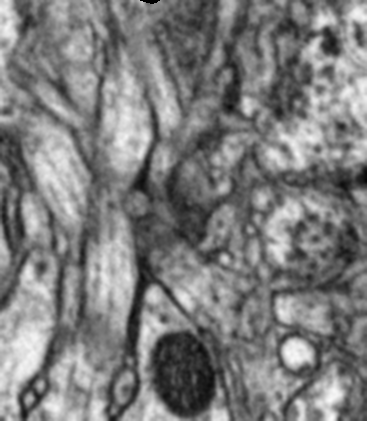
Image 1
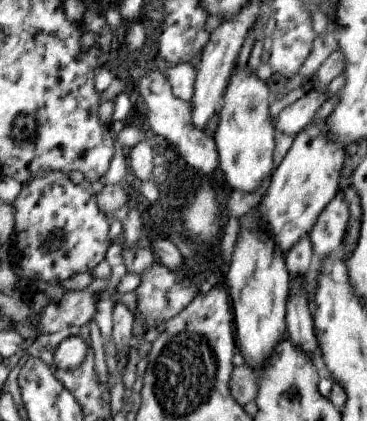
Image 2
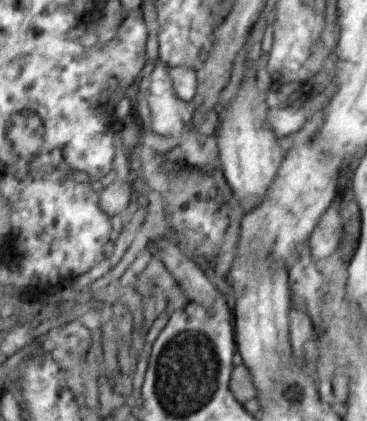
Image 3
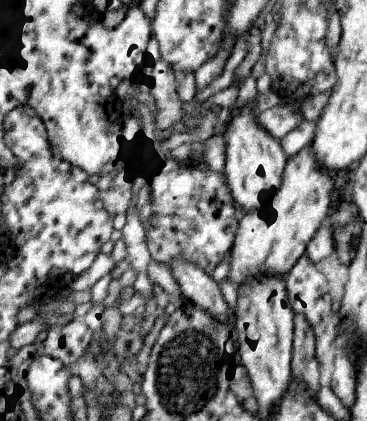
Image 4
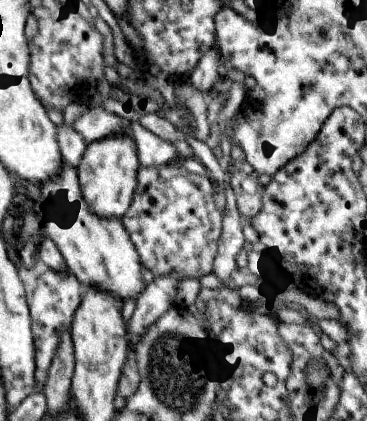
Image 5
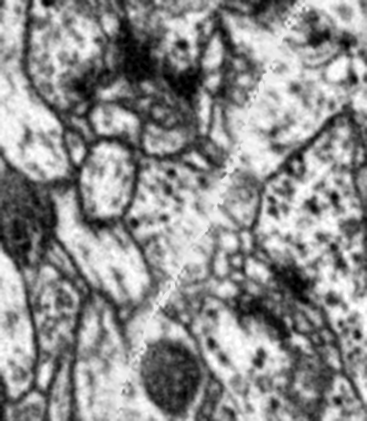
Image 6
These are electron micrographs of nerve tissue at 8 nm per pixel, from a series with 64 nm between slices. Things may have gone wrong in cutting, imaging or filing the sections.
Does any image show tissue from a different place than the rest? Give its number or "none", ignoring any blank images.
none

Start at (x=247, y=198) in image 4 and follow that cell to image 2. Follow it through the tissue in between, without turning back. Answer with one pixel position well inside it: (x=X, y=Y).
(x=244, y=134)

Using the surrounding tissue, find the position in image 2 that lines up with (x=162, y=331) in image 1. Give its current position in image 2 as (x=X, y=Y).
(x=204, y=331)

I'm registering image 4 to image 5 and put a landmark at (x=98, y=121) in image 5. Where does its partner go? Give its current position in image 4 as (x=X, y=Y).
(x=268, y=121)

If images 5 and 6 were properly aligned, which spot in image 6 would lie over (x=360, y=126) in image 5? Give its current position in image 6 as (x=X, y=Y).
(x=357, y=133)

